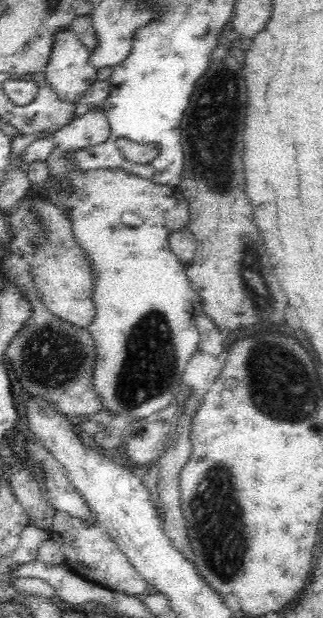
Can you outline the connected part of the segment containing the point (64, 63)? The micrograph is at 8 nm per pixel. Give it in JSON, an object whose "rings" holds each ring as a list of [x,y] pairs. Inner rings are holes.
{"rings":[[[59,27],[59,30],[55,30],[49,60],[43,73],[47,84],[53,89],[59,100],[73,103],[81,92],[85,92],[91,84],[97,81],[97,70],[95,70],[95,67],[91,67],[89,59],[87,59],[89,52],[90,50],[81,43],[78,36],[69,28]]]}

